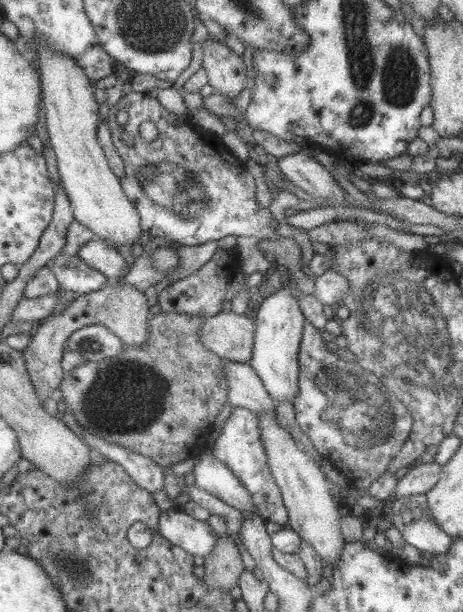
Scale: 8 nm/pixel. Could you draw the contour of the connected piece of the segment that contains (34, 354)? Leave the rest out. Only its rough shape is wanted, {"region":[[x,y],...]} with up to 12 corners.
{"region":[[121,279],[41,321],[20,352],[40,405],[56,396],[63,346],[91,323],[146,344],[143,292]]}

